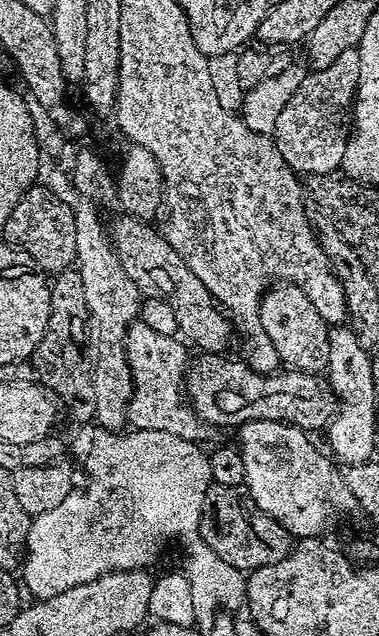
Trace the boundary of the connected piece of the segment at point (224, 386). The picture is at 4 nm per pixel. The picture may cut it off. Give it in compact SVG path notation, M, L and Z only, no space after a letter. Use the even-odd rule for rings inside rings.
M200 353L197 356L197 359L195 356L189 362L184 377L184 390L187 402L196 412L196 416L213 428L232 427L236 429L241 423L248 423L251 419L265 419L266 421L291 423L293 427L298 427L301 431L315 433L319 427L320 430L327 428L329 421L336 416L338 406L336 395L319 374L280 369L271 375L263 375L253 367L249 367L240 357L227 359L227 354L224 353Z

